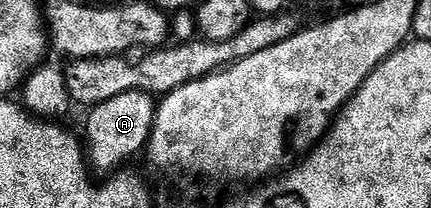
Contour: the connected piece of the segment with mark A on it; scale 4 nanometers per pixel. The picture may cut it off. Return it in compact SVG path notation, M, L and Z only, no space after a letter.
M129 90L122 92L121 95L114 96L113 99L106 100L94 106L88 113L87 119L87 137L85 136L85 147L90 166L102 175L109 175L116 172L125 161L130 162L138 152L141 153L147 142L150 140L152 125L155 122L155 110L157 108L156 98L148 91Z

